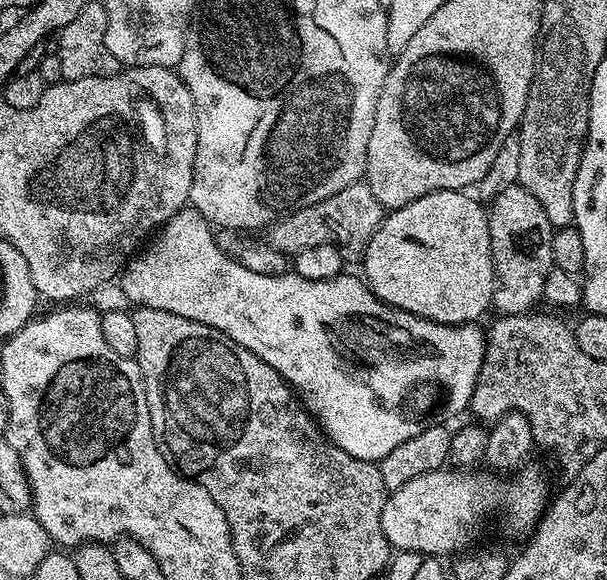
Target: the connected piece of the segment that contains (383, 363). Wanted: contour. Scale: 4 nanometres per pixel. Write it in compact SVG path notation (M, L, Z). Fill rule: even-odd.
M186 208L175 216L171 216L171 220L167 220L165 225L152 235L148 245L129 259L119 275L121 287L123 292L127 292L130 303L134 307L146 306L163 312L175 312L175 316L183 316L187 320L207 324L211 328L231 336L231 340L235 340L235 344L239 344L243 348L247 348L247 352L255 352L255 356L259 356L259 360L271 364L271 368L275 368L275 372L279 372L285 377L286 383L292 386L299 395L305 409L313 415L325 437L339 448L343 448L343 452L347 452L359 460L380 463L381 459L387 456L387 452L399 448L399 444L403 444L403 440L411 440L411 436L419 436L419 432L423 432L427 427L448 423L450 421L448 418L453 418L456 414L466 413L469 410L469 401L475 392L475 384L479 380L479 368L483 364L485 355L486 331L482 327L480 330L480 325L464 322L461 326L448 326L395 308L376 298L369 283L358 275L357 279L355 275L349 274L350 272L339 273L331 280L307 280L307 276L299 276L292 272L275 276L251 272L236 257L228 258L221 251L221 246L217 243L217 238L213 233L215 233L214 227L198 210Z

